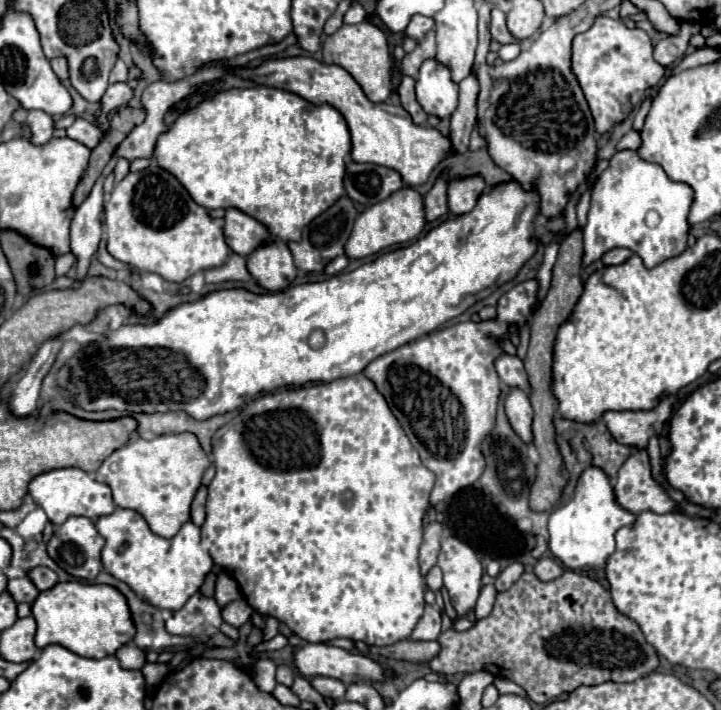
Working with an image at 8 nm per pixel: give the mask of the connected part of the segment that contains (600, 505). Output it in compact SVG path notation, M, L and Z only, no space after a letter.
M587 468L577 484L575 496L549 518L549 548L565 568L579 570L585 566L603 568L615 550L615 532L635 522L635 516L615 502L609 478L599 468Z

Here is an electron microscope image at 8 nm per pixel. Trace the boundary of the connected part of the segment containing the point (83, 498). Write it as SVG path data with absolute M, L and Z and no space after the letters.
M61 468L61 470L51 470L45 474L39 474L33 478L29 484L29 494L33 500L45 510L47 518L59 526L71 516L85 516L91 520L97 520L101 516L109 516L115 512L115 502L111 496L111 488L105 486L103 482L97 482L93 474L81 470L81 468Z

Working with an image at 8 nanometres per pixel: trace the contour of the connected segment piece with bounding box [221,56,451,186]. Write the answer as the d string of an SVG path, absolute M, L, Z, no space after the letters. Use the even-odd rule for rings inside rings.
M275 58L265 60L257 68L241 68L241 66L227 66L227 62L221 62L225 66L227 74L237 74L243 80L253 80L263 86L281 88L293 94L299 94L307 102L321 106L329 104L335 110L339 110L349 126L351 132L351 158L355 162L373 162L379 166L393 168L401 174L403 182L409 186L419 186L427 180L431 170L439 164L439 160L449 154L449 138L439 134L431 126L415 126L409 118L409 112L405 112L401 106L393 104L373 104L361 90L361 86L353 80L353 76L343 70L341 66L329 66L321 64L315 58Z

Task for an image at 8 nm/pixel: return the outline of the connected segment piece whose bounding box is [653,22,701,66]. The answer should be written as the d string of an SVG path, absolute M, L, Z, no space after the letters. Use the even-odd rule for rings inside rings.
M683 22L681 24L681 32L677 36L665 36L657 42L657 46L653 48L653 58L661 64L661 66L671 66L677 60L681 60L687 52L689 46L689 38L693 34L697 34L701 30L699 24L693 22Z

